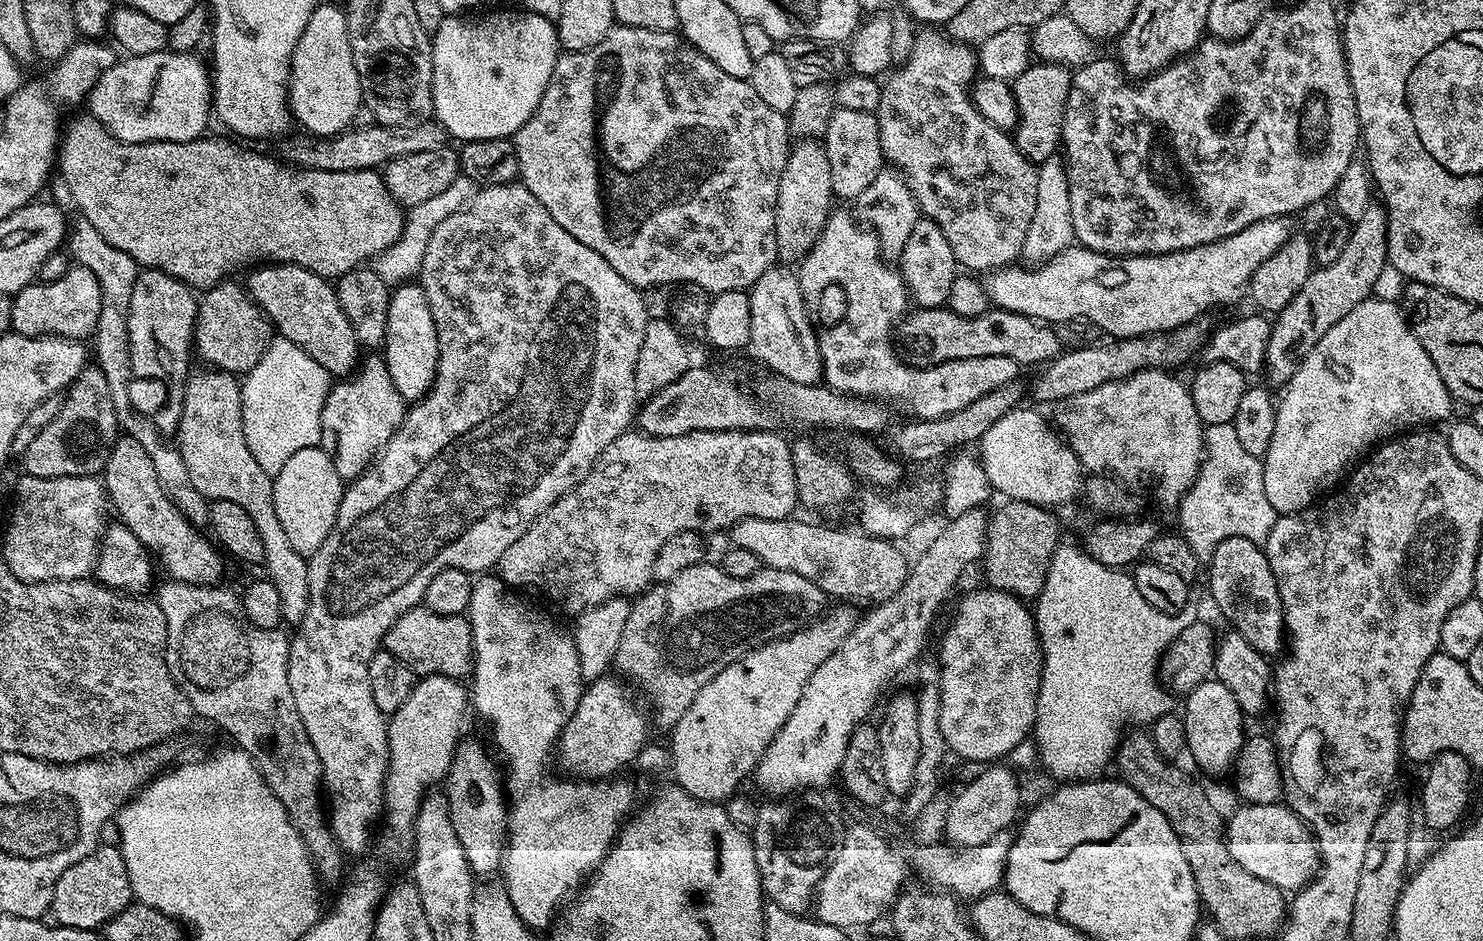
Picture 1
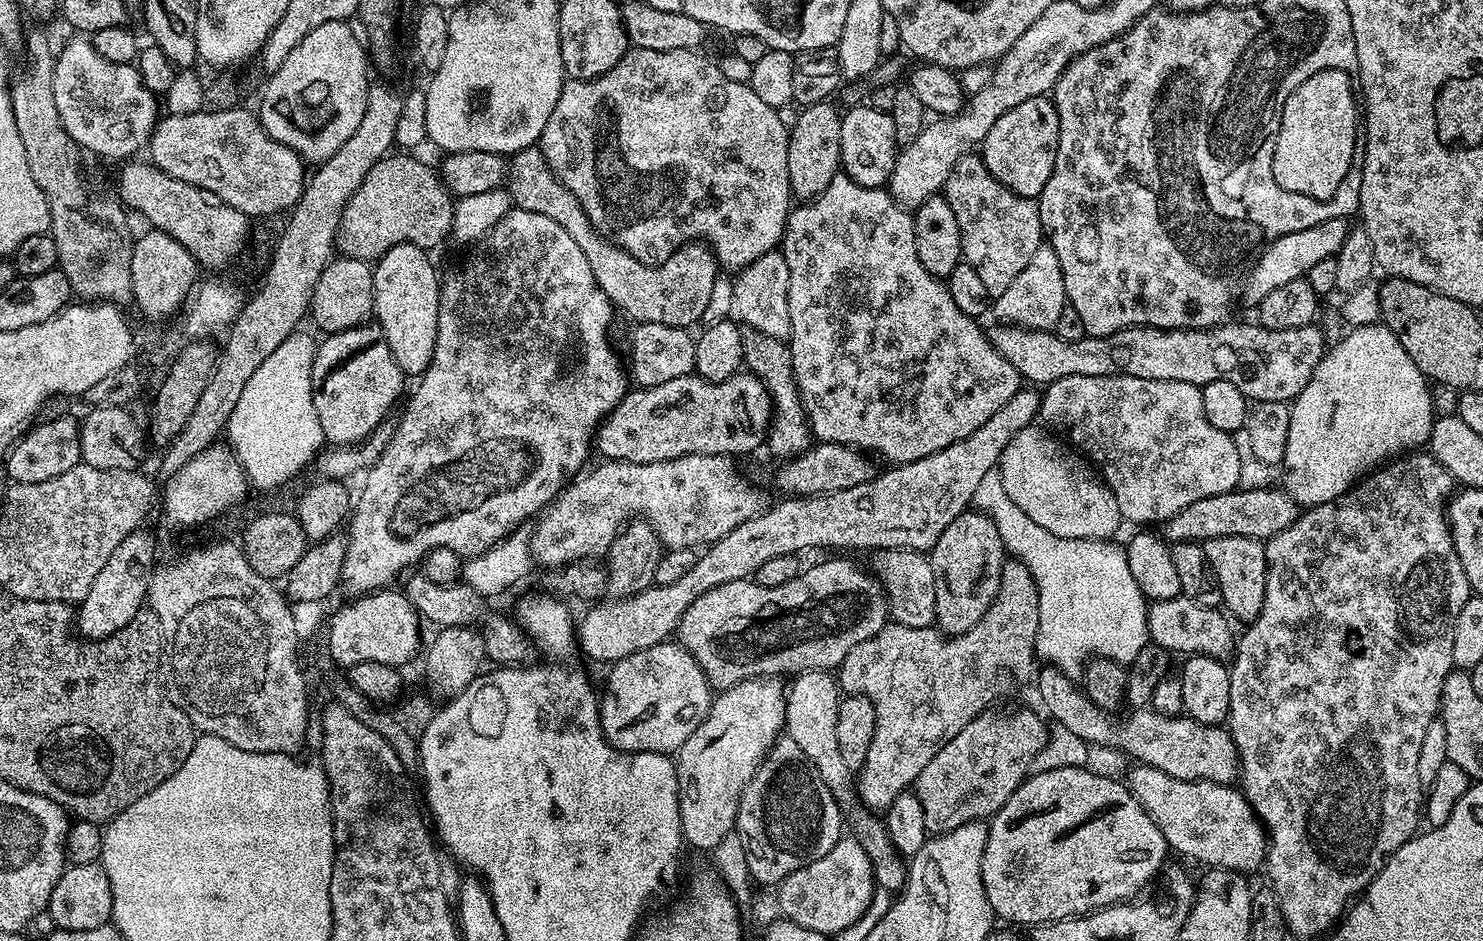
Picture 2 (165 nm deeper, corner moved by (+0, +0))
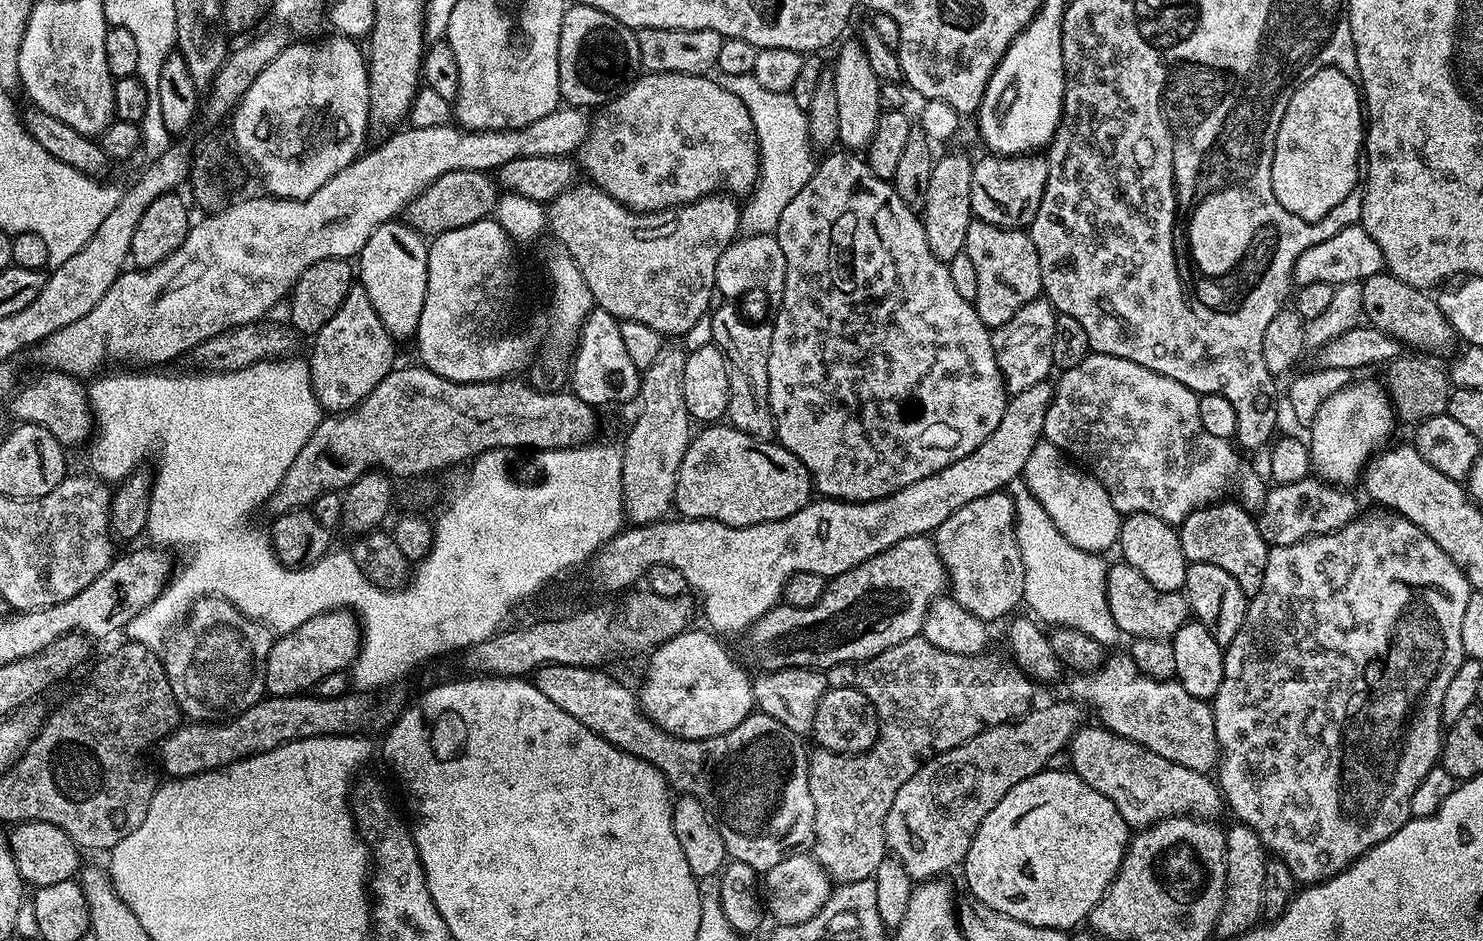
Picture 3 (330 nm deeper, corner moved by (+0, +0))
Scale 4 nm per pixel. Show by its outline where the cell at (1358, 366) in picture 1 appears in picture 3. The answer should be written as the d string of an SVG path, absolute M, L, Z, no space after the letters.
M1357 379L1326 400L1310 423L1312 440L1307 445L1312 451L1312 472L1327 484L1352 486L1348 484L1357 483L1369 460L1391 441L1392 427L1397 424L1385 389L1372 380Z

